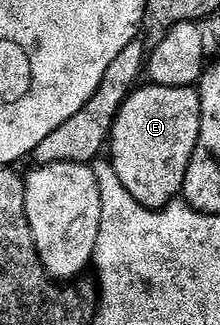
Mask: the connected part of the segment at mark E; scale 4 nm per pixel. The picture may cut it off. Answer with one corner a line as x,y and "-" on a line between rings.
151,83
145,86
132,91
118,111
108,155
124,189
145,208
162,210
182,192
187,167
199,140
199,97
197,90
191,87

